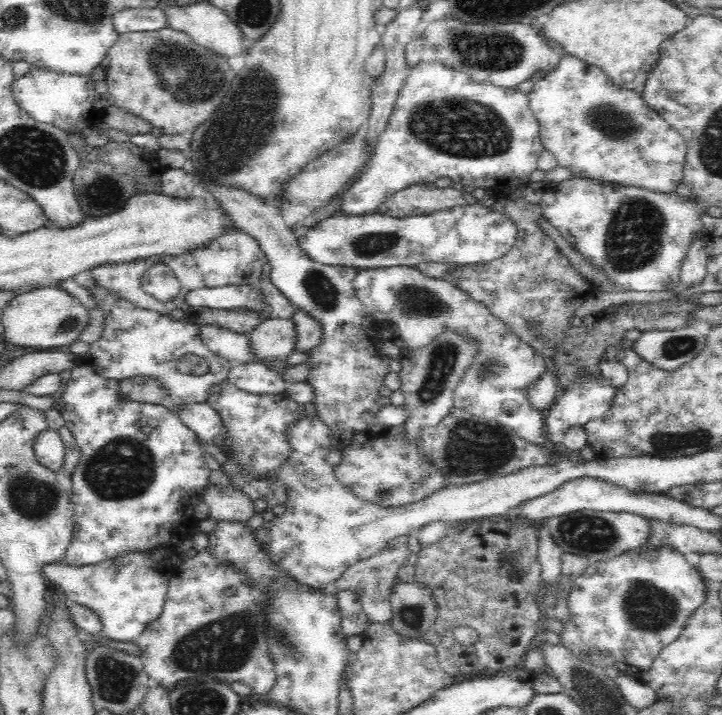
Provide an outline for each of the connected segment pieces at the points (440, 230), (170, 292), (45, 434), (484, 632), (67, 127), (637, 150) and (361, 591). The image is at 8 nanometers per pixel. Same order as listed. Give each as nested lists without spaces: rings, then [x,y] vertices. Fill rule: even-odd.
[[[481,204],[453,206],[427,215],[404,218],[376,212],[346,218],[333,214],[316,223],[299,240],[304,253],[314,262],[359,270],[415,267],[420,262],[442,262],[452,266],[480,266],[503,258],[516,242],[517,230],[511,218]]]
[[[156,263],[145,268],[139,276],[139,284],[142,292],[160,303],[172,300],[180,292],[176,274],[164,263]]]
[[[44,429],[33,442],[33,451],[36,460],[46,468],[54,472],[61,469],[64,458],[64,447],[59,435],[55,429]]]
[[[482,519],[480,524],[468,524],[464,530],[448,533],[438,542],[421,548],[415,566],[415,580],[433,591],[433,598],[439,607],[435,626],[426,632],[424,639],[434,644],[439,666],[446,674],[451,677],[464,676],[466,679],[492,676],[496,672],[519,666],[524,654],[533,647],[533,638],[539,632],[538,621],[541,616],[538,608],[541,564],[537,557],[537,529],[522,522],[492,524]],[[460,626],[472,627],[478,633],[478,640],[469,646],[457,643],[453,630]]]
[[[32,68],[22,78],[12,81],[11,93],[16,105],[26,112],[34,121],[64,130],[66,135],[81,134],[84,128],[91,128],[104,119],[106,109],[100,101],[100,95],[94,89],[94,81],[90,76],[68,76]]]
[[[564,54],[552,71],[534,83],[528,98],[529,106],[540,124],[539,138],[543,151],[550,153],[559,166],[568,169],[575,177],[666,193],[674,192],[682,182],[686,154],[684,139],[646,105],[640,94],[608,82],[598,67],[588,66]]]
[[[412,533],[398,535],[396,538],[389,540],[385,547],[382,547],[374,556],[362,560],[354,567],[348,568],[342,573],[342,576],[335,580],[331,587],[339,592],[352,591],[356,592],[358,599],[371,624],[388,624],[393,620],[393,610],[391,609],[390,596],[393,589],[398,583],[398,572],[400,568],[407,564],[410,551],[408,550],[408,540]]]

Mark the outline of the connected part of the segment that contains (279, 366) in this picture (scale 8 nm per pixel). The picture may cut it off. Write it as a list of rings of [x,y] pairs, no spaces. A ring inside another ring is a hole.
[[[202,326],[200,328],[200,338],[212,354],[216,354],[232,364],[262,363],[266,365],[266,368],[274,370],[282,379],[286,370],[292,367],[290,363],[286,363],[288,362],[286,357],[281,359],[260,357],[252,347],[250,332],[235,333],[216,326]]]

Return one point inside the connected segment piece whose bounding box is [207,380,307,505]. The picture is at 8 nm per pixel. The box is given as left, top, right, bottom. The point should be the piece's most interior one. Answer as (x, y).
(258, 424)

